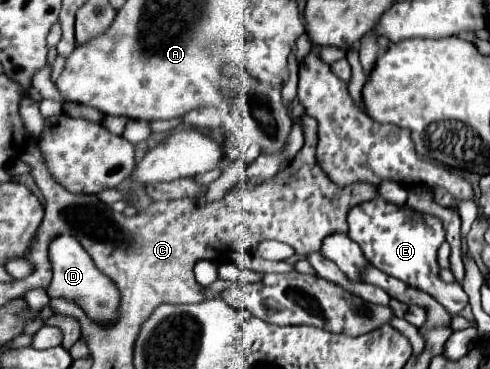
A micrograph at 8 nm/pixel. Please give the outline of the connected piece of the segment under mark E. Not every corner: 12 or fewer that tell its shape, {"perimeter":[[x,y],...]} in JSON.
{"perimeter":[[377,197],[347,213],[349,237],[379,271],[467,305],[439,277],[439,217]]}

